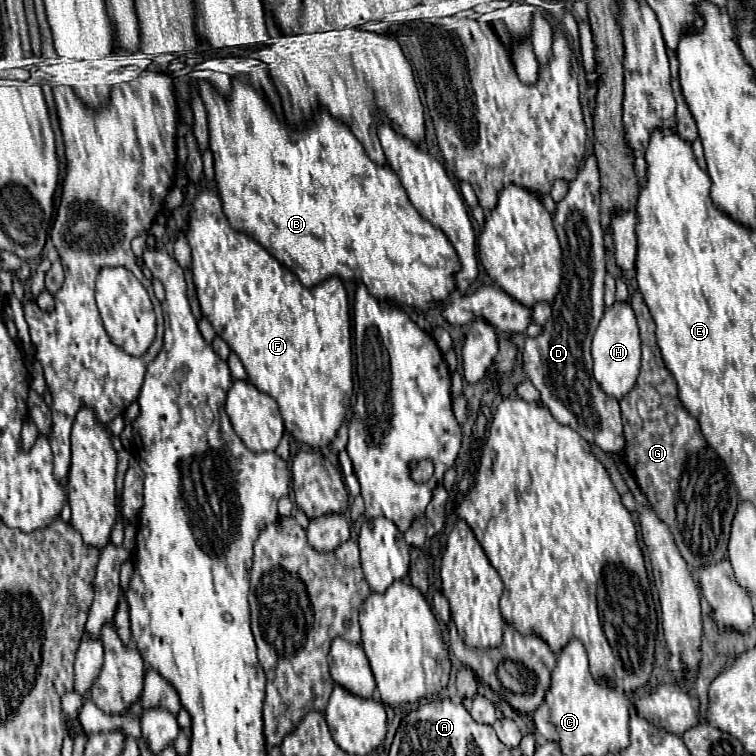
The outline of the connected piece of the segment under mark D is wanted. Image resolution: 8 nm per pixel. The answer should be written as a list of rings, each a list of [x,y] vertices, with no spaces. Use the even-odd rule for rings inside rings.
[[[595,153],[585,159],[585,167],[579,171],[577,179],[571,181],[569,193],[561,203],[555,203],[551,195],[543,197],[543,205],[549,213],[555,213],[557,207],[555,227],[563,249],[563,283],[553,303],[553,317],[543,327],[539,337],[525,341],[523,365],[527,377],[541,393],[541,401],[559,423],[571,427],[589,443],[599,445],[603,451],[611,453],[613,459],[621,459],[625,435],[619,401],[603,393],[591,371],[591,339],[605,311],[605,247],[599,203],[599,167]]]

